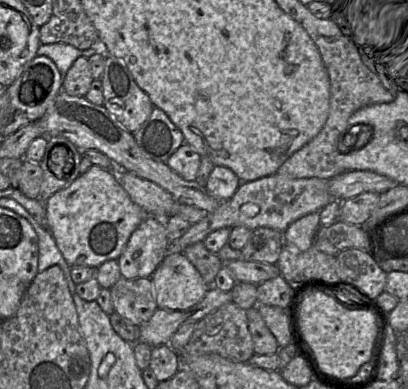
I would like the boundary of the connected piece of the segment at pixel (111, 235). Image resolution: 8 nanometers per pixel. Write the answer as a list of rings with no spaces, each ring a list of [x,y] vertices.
[[[92,164],[91,167],[83,174],[80,174],[72,184],[70,184],[68,187],[63,188],[57,192],[55,192],[52,196],[48,198],[48,200],[45,202],[46,205],[46,222],[48,224],[48,231],[53,236],[56,245],[60,252],[62,253],[65,261],[69,265],[69,267],[83,267],[83,266],[89,266],[92,268],[99,267],[103,262],[111,259],[118,259],[120,256],[124,246],[126,245],[131,233],[137,228],[137,226],[149,216],[149,214],[139,205],[134,203],[130,197],[128,196],[128,193],[124,190],[122,185],[119,183],[119,178],[116,173],[114,173],[112,170],[107,170],[104,168],[101,168],[100,166]]]

